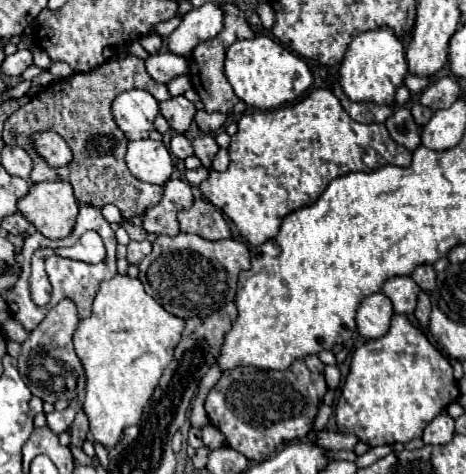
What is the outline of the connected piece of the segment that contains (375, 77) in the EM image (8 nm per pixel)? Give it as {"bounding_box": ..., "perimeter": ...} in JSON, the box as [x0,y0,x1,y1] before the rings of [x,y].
{"bounding_box":[338,25,408,105],"perimeter":[[[384,25],[354,37],[340,65],[338,81],[348,99],[352,101],[372,101],[378,105],[390,105],[394,101],[396,89],[404,83],[406,73],[408,67],[404,57],[404,45],[400,37],[392,31],[392,27]]]}

